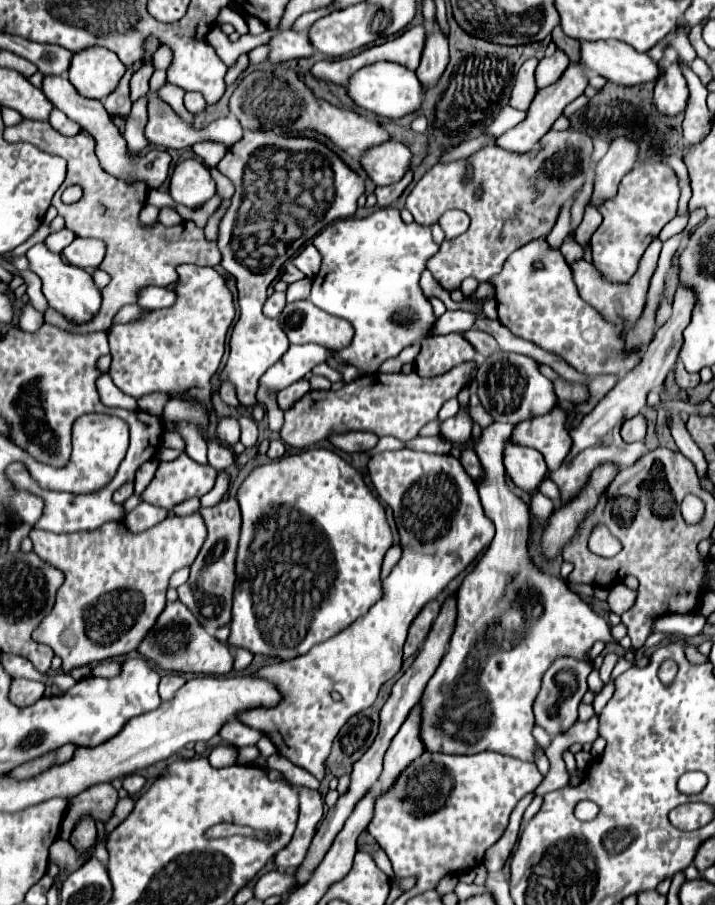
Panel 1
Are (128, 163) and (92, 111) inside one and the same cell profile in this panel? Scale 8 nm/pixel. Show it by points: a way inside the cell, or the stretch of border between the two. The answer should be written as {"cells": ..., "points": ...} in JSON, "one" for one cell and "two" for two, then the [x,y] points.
{"cells":"one","points":[[109,140]]}

